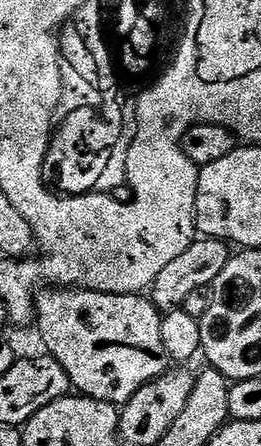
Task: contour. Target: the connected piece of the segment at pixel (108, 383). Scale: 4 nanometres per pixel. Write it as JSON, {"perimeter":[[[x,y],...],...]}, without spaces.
{"perimeter":[[[43,286],[35,293],[35,320],[37,325],[39,324],[39,336],[43,339],[44,346],[47,347],[44,348],[46,355],[53,357],[57,362],[61,362],[61,367],[65,370],[65,374],[69,374],[72,389],[78,395],[87,396],[90,400],[100,400],[106,404],[114,404],[116,406],[125,405],[129,402],[129,398],[133,398],[133,394],[137,394],[137,390],[141,390],[141,386],[153,382],[158,376],[169,371],[165,342],[161,338],[163,316],[146,295],[119,295],[117,293],[94,292],[87,288]]]}

